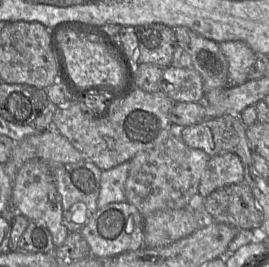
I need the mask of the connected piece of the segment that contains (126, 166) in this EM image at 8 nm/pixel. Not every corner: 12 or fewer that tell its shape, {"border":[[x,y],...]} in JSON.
{"border":[[130,161],[101,173],[97,207],[126,201]]}

